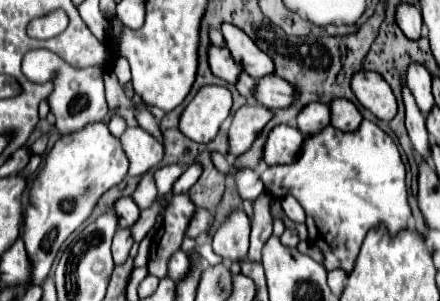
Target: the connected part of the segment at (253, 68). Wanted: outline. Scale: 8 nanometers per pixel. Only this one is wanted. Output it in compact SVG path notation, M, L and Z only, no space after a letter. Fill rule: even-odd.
M222 24L222 36L226 40L226 48L230 50L232 58L240 68L250 74L252 78L260 78L274 72L272 60L236 26Z

